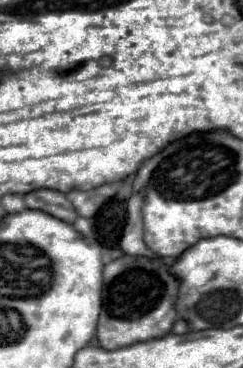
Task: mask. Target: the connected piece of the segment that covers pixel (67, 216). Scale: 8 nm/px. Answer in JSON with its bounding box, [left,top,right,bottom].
[23,189,77,223]

